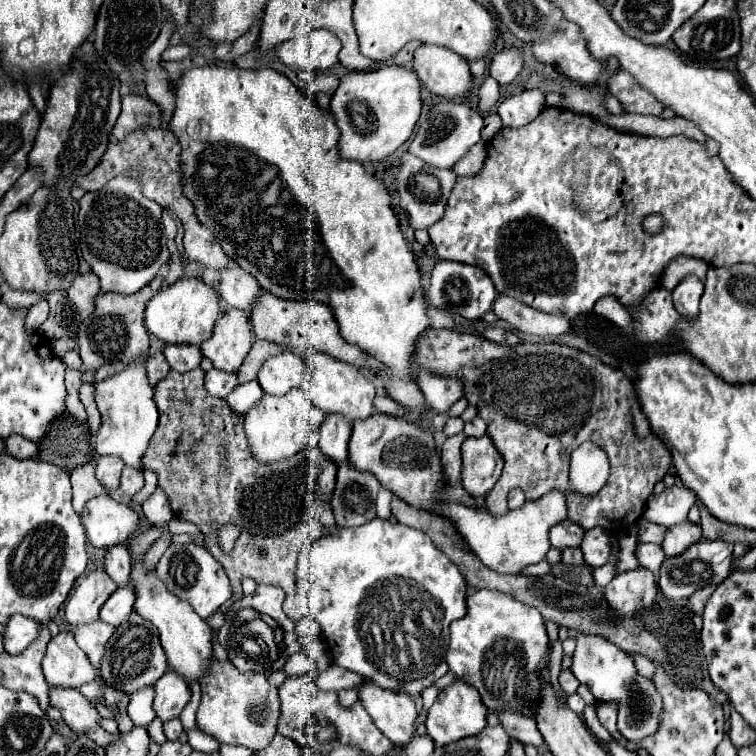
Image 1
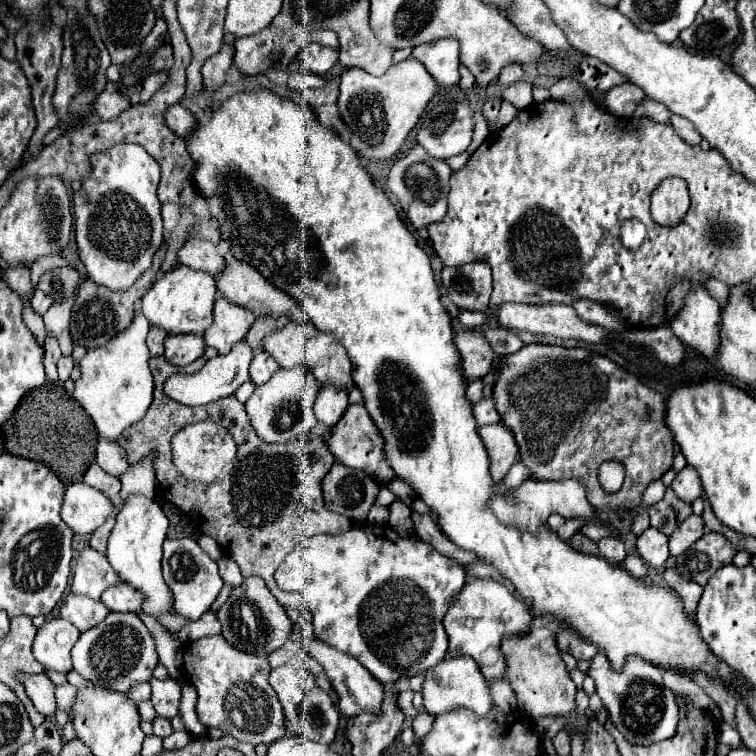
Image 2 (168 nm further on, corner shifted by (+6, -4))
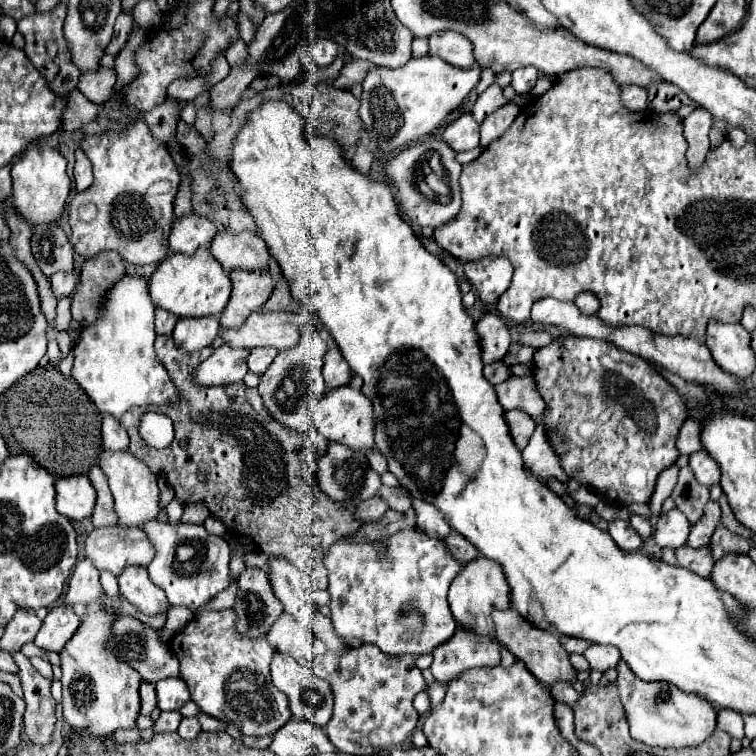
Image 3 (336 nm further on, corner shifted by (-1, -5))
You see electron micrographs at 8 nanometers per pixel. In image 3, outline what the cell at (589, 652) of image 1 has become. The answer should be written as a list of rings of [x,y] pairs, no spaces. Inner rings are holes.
[[[618,661],[616,665],[618,677],[616,677],[616,689],[620,693],[620,703],[624,707],[630,735],[636,741],[642,741],[650,747],[694,747],[702,743],[708,735],[716,729],[716,709],[712,703],[700,699],[698,695],[684,693],[676,689],[674,685],[650,681],[640,681],[624,661]]]

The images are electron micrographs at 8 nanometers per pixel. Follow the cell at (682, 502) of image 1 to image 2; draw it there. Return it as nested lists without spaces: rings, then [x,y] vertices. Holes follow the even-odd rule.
[[[685,466],[677,478],[673,480],[673,490],[679,498],[683,498],[685,502],[693,502],[695,498],[699,498],[703,494],[703,486],[701,486],[701,478],[699,474],[695,472],[695,468],[691,466]]]

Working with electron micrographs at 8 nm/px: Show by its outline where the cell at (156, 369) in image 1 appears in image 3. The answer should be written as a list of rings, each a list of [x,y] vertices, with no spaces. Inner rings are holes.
[[[156,309],[156,333],[158,335],[172,335],[178,317],[172,313],[164,313],[164,309]]]

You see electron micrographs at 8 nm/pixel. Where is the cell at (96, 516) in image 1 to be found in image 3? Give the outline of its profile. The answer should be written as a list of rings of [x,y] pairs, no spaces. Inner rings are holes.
[[[86,475],[56,479],[56,509],[72,521],[92,517],[96,491]]]

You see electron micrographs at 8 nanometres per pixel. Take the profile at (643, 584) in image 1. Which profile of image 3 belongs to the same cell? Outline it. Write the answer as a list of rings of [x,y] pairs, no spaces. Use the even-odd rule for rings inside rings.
[[[562,637],[560,639],[562,643],[564,643],[564,649],[568,651],[568,653],[584,653],[586,649],[588,649],[588,643],[584,641],[584,639],[574,639],[574,637]]]

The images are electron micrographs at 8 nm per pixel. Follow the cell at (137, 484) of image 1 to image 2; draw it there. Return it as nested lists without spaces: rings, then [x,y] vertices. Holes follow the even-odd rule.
[[[99,438],[97,442],[97,464],[113,476],[121,476],[129,468],[125,450],[117,442],[105,438]]]

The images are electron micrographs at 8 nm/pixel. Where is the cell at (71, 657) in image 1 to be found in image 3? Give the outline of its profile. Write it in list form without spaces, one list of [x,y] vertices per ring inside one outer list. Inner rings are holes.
[[[52,607],[34,639],[34,643],[46,651],[62,653],[64,645],[72,639],[72,633],[80,627],[80,619],[72,607]]]

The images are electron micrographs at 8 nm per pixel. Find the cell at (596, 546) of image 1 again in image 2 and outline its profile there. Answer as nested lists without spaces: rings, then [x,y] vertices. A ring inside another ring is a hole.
[[[611,536],[599,540],[599,552],[601,552],[601,556],[605,556],[609,560],[617,560],[617,562],[625,560],[625,556],[627,556],[623,540],[621,538],[611,538]]]

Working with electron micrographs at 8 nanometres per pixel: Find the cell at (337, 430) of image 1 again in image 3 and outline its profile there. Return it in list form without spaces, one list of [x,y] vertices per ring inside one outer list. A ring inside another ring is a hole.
[[[330,345],[328,353],[324,355],[324,381],[328,385],[328,389],[334,389],[334,387],[340,387],[340,385],[348,385],[354,377],[352,369],[348,367],[348,363],[344,361],[340,349],[336,345]]]

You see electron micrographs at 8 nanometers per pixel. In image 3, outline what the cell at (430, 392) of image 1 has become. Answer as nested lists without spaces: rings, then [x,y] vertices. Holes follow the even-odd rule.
[[[484,315],[476,323],[476,333],[480,337],[480,357],[484,365],[500,361],[508,353],[510,333],[504,319],[500,319],[498,315]]]

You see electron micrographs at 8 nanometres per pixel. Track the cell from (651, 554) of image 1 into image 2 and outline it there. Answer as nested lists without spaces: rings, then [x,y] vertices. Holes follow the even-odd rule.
[[[649,528],[637,538],[637,550],[651,568],[661,568],[669,558],[669,536],[657,528]]]

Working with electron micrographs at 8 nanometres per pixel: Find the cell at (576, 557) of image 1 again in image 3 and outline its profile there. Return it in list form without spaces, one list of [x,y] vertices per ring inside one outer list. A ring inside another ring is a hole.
[[[632,514],[629,517],[629,521],[631,526],[636,529],[644,541],[650,539],[653,533],[653,528],[647,517]]]

